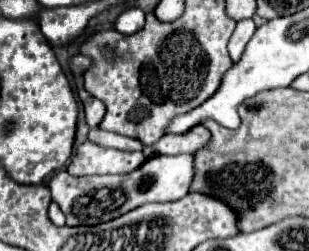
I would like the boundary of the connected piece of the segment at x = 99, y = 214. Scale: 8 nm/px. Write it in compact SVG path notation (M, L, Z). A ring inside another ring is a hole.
M192 154L180 156L152 156L140 168L120 176L70 176L60 172L46 186L52 190L52 200L66 216L66 226L82 226L88 222L114 220L146 202L172 202L188 194L192 182ZM84 182L88 186L84 186Z

